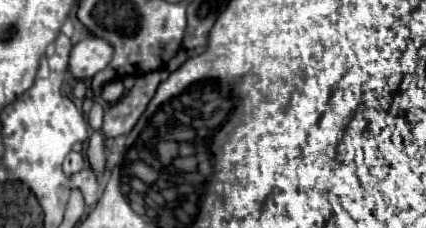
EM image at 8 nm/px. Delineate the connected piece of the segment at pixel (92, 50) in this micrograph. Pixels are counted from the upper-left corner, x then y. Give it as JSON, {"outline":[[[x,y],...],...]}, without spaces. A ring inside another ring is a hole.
{"outline":[[[88,35],[80,43],[76,43],[70,51],[70,61],[68,61],[68,71],[84,81],[92,79],[98,71],[102,71],[110,59],[112,59],[112,47],[104,39]]]}

